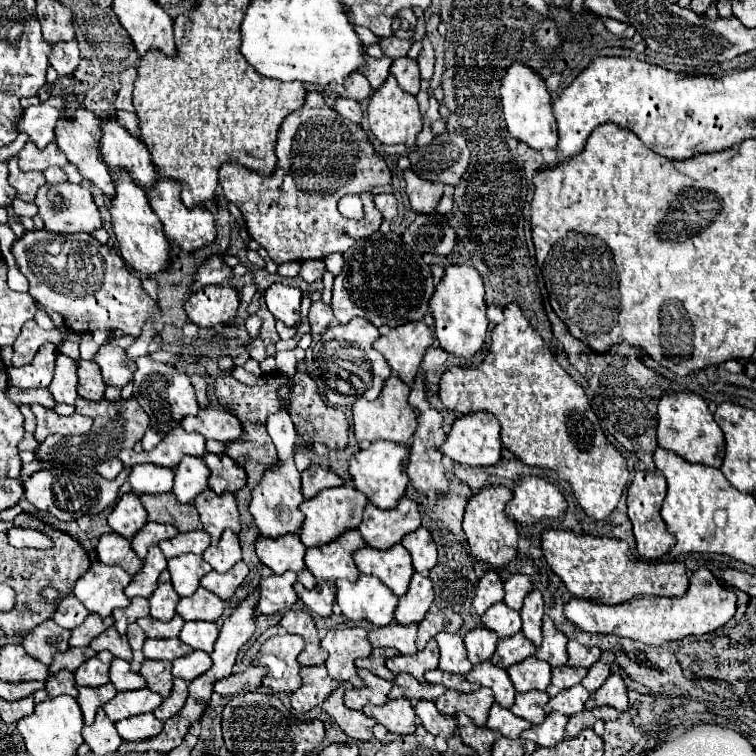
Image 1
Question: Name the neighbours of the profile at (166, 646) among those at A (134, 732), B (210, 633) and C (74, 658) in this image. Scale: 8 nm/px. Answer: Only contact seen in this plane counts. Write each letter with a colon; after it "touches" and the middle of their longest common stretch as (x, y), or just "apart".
A: apart
B: touches (186, 643)
C: apart

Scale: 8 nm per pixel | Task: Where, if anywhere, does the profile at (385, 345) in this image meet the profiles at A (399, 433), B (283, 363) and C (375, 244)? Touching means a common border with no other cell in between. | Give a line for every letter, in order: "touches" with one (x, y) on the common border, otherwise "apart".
A: touches (401, 379)
B: apart
C: touches (406, 323)

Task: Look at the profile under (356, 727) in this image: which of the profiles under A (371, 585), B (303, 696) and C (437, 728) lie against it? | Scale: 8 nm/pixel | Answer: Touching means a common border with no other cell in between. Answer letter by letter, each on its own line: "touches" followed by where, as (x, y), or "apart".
A: apart
B: touches (331, 692)
C: apart

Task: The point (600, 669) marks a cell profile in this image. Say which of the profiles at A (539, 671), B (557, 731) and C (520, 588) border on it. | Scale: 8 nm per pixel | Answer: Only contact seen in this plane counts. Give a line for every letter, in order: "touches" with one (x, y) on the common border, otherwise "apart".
A: apart
B: apart
C: apart

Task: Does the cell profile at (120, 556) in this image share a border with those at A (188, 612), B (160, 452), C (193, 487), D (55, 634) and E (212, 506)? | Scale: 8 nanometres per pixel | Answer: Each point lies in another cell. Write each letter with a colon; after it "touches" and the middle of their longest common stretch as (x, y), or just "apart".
A: apart
B: apart
C: apart
D: apart
E: apart

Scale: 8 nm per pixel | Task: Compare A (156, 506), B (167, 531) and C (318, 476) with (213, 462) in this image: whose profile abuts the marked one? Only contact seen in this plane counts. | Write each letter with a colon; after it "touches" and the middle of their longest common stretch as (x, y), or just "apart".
A: apart
B: apart
C: apart

